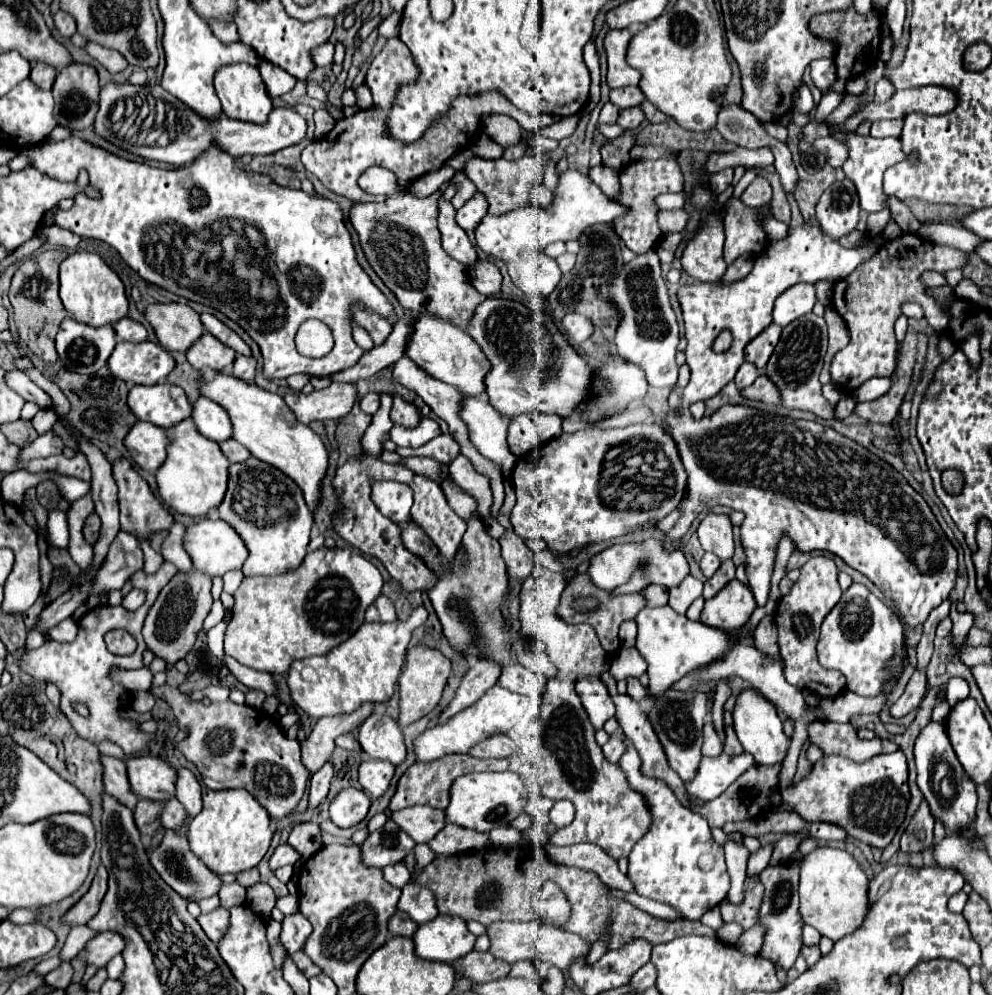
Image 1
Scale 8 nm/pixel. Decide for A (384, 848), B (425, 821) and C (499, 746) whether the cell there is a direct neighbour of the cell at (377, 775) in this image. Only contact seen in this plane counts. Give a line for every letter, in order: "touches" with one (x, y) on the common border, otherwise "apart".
A: apart
B: apart
C: apart

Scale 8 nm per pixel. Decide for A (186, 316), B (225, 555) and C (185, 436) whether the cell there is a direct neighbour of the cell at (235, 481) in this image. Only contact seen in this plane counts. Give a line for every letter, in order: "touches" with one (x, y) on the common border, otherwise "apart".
A: apart
B: touches (240, 538)
C: touches (226, 485)

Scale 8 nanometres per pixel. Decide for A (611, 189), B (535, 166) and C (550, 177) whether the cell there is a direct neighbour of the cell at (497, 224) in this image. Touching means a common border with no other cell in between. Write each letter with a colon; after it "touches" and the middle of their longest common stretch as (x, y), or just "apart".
A: touches (600, 189)
B: touches (509, 210)
C: touches (556, 184)

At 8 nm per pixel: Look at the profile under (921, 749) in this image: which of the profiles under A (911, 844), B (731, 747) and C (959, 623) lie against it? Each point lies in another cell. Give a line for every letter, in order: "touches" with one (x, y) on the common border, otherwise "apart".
A: touches (930, 809)
B: apart
C: apart

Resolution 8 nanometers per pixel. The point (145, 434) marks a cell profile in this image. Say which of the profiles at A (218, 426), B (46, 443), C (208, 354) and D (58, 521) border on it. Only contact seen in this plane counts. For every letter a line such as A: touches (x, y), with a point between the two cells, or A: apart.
A: apart
B: apart
C: apart
D: apart

